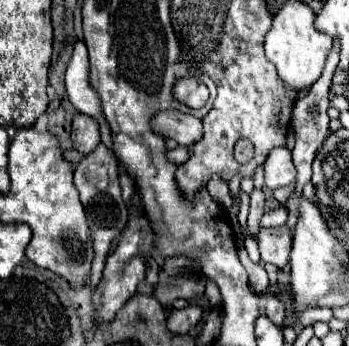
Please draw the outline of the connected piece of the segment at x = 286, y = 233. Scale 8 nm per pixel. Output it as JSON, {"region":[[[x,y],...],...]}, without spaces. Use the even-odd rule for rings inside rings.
{"region":[[[286,224],[280,228],[262,228],[258,234],[258,246],[264,264],[274,264],[278,268],[284,268],[290,260],[292,230]]]}

